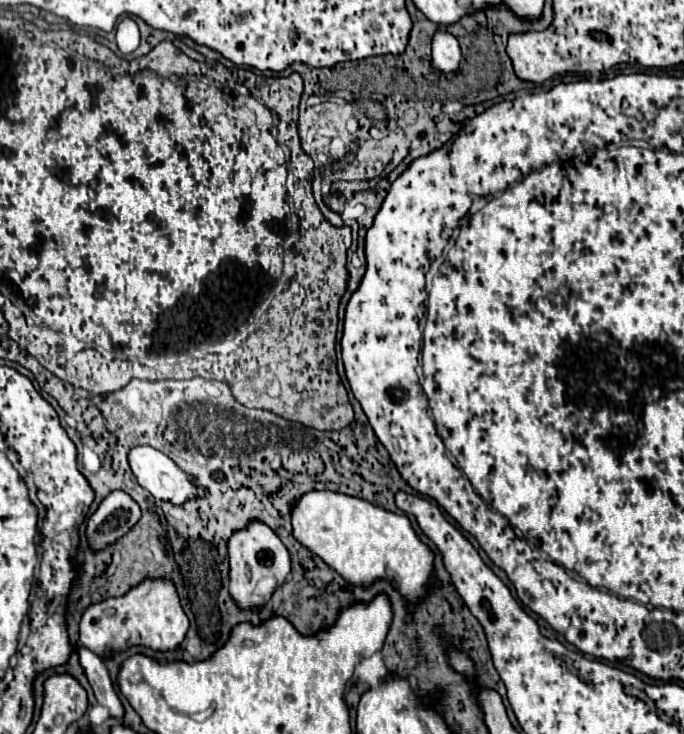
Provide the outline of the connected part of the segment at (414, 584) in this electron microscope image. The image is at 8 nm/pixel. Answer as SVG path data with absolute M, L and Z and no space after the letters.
M312 490L290 506L290 518L294 538L312 554L320 556L346 582L360 586L388 578L410 602L426 594L428 582L432 580L434 556L412 530L408 516L398 516L348 494Z

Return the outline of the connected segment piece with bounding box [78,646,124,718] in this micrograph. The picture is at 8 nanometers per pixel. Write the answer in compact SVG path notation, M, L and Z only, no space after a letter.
M80 646L78 654L80 654L80 664L82 664L84 674L86 674L90 686L94 690L94 696L96 696L98 704L108 708L110 716L122 718L124 708L122 708L122 702L120 702L118 694L114 692L114 686L112 686L112 680L108 676L108 670L104 666L104 660L98 654L94 654L92 650L88 650L86 646Z

